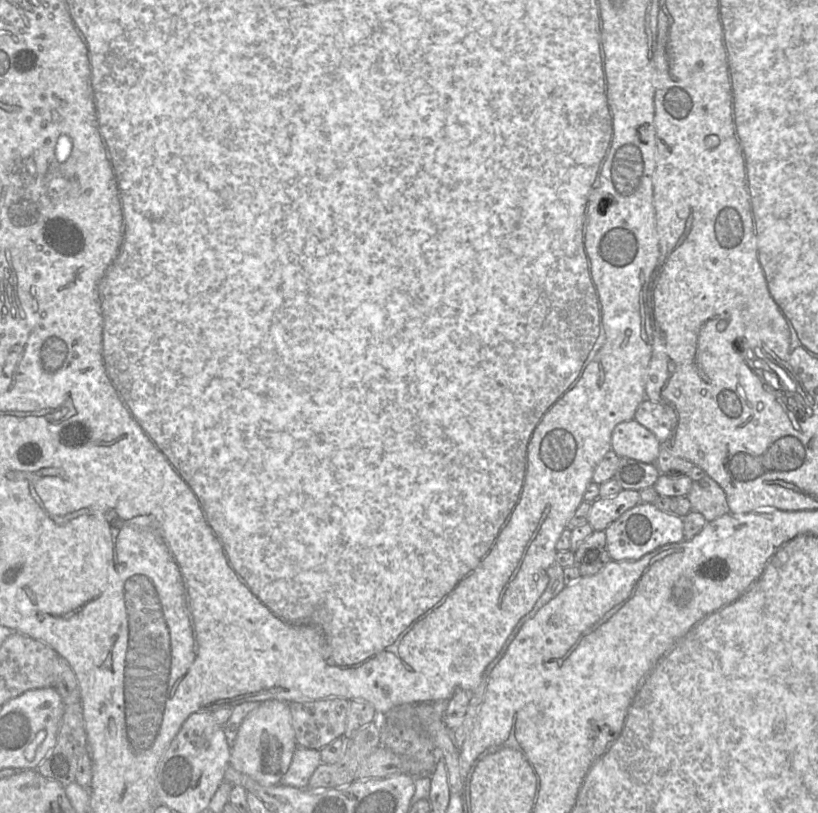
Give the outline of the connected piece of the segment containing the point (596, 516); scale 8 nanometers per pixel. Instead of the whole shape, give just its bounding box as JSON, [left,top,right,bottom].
[587,490,640,531]

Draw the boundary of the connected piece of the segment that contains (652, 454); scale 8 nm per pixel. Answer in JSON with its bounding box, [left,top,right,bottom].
[611,419,662,463]

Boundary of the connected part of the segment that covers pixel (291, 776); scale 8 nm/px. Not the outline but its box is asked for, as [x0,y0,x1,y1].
[279,746,321,788]

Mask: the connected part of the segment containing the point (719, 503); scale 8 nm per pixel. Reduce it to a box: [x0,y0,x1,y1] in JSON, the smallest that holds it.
[686,476,730,522]

